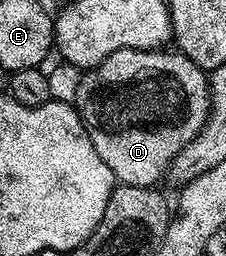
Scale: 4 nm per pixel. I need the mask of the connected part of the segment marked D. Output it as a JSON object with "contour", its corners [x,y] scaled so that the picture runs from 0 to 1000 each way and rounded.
{"contour":[[[544,188],[473,219],[429,266],[385,270],[385,277],[358,293],[327,418],[354,445],[354,469],[372,480],[381,512],[389,512],[389,535],[416,570],[416,586],[434,602],[434,617],[451,617],[451,633],[469,633],[469,648],[513,688],[531,719],[628,727],[633,734],[668,734],[704,723],[704,703],[712,699],[721,707],[730,699],[765,617],[898,508],[903,480],[920,469],[929,395],[920,383],[920,297],[912,293],[907,270],[885,266],[858,242],[841,242],[841,227],[801,219],[792,199],[743,199],[748,195],[677,195],[668,203],[633,203],[628,195],[593,195],[588,188]]]}

